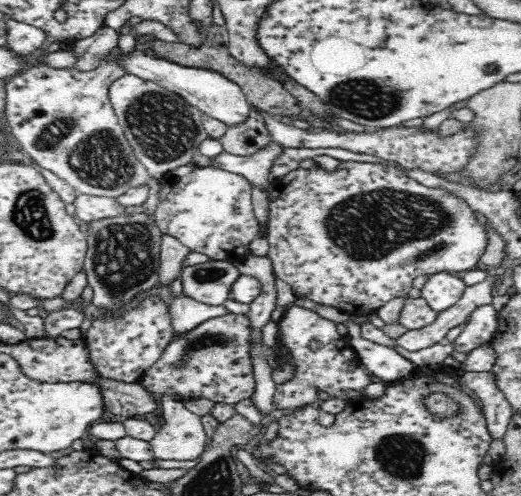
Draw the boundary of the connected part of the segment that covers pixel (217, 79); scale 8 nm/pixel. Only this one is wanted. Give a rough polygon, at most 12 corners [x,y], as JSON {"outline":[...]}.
{"outline":[[149,51],[105,52],[125,73],[181,95],[227,126],[251,105],[221,71]]}

